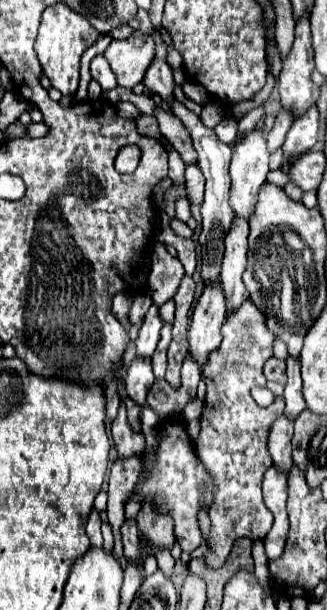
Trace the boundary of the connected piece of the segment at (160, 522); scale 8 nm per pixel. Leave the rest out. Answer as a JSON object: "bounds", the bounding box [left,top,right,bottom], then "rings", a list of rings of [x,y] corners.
{"bounds":[136,503,174,549],"rings":[[[142,503],[142,509],[136,521],[138,521],[140,533],[152,545],[152,549],[172,547],[174,531],[172,531],[172,519],[168,519],[168,515],[160,515],[160,511],[152,511],[148,503]]]}

